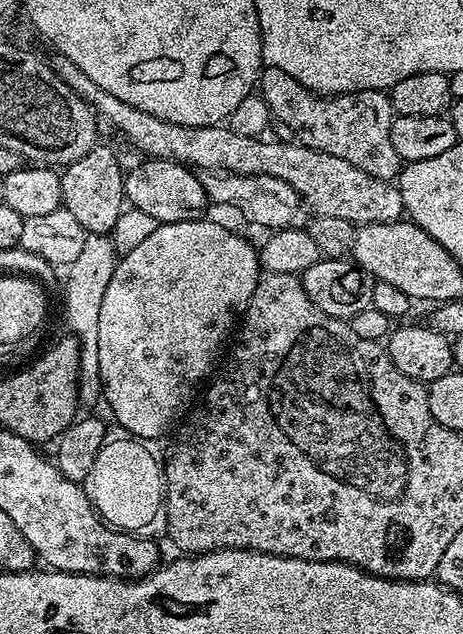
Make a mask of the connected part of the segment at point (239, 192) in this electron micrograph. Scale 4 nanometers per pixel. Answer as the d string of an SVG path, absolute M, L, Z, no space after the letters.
M218 172L206 175L203 183L206 197L212 203L214 200L225 208L234 208L243 219L258 224L264 230L306 227L307 209L301 203L301 195L279 178L271 178L267 174L244 176L234 172Z

